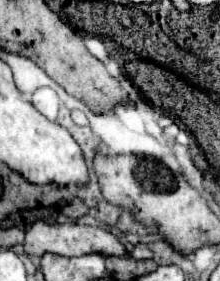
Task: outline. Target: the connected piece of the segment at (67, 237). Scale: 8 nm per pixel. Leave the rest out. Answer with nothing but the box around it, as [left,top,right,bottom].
[25,220,153,260]

